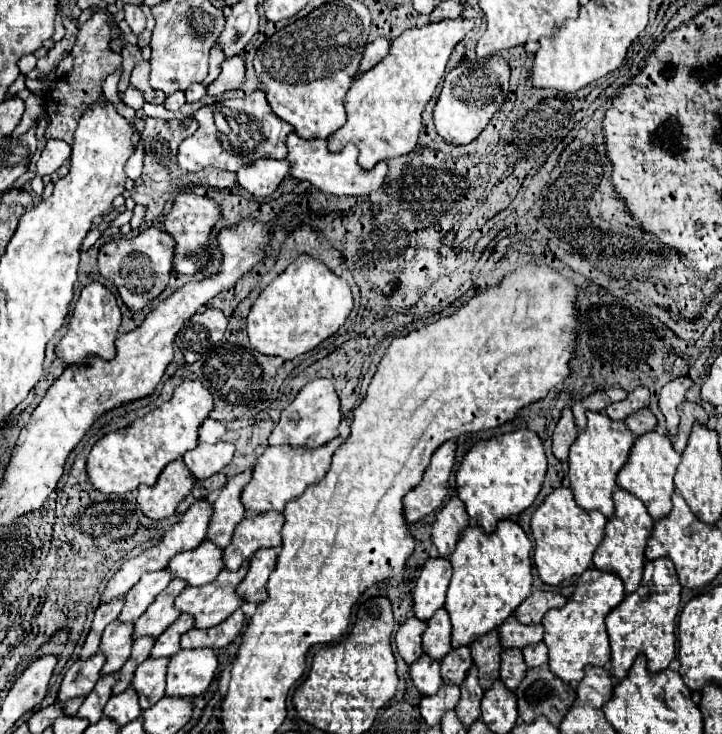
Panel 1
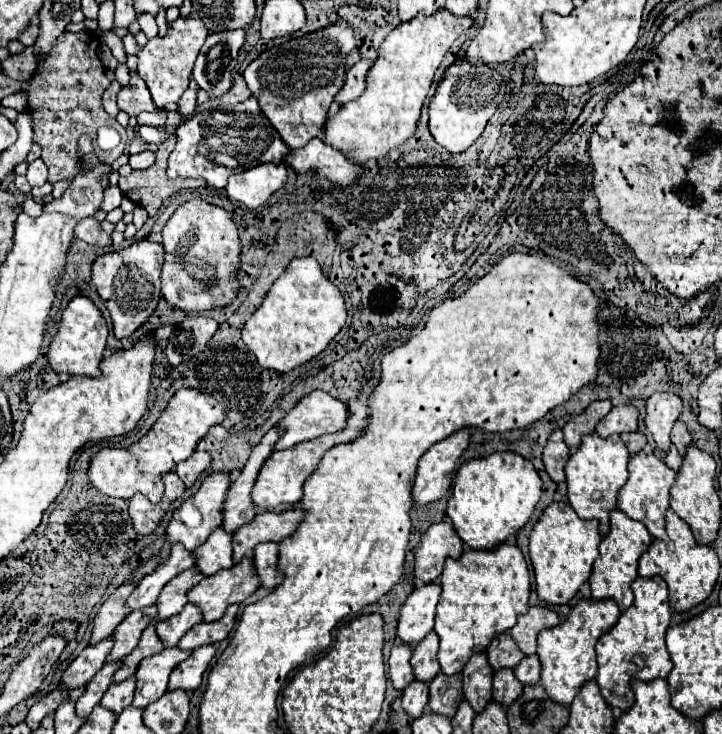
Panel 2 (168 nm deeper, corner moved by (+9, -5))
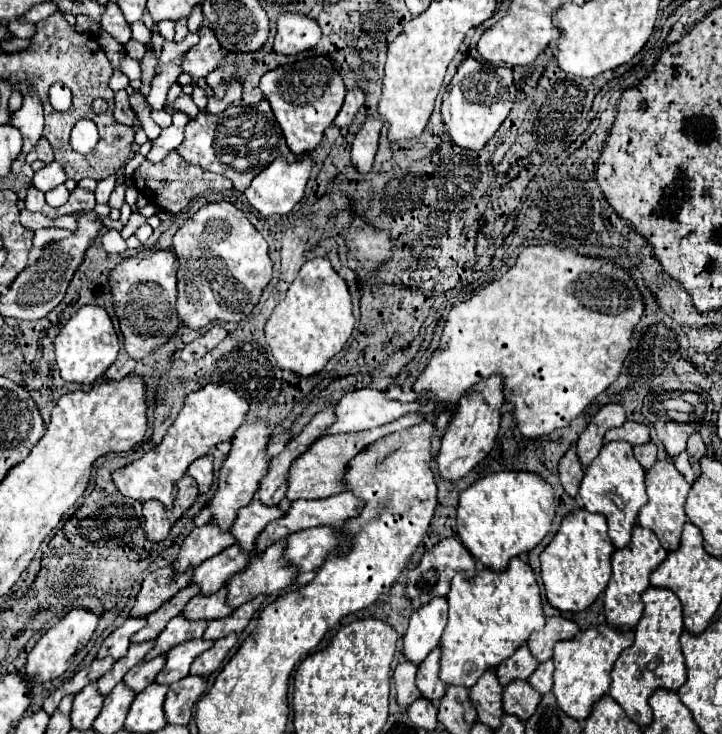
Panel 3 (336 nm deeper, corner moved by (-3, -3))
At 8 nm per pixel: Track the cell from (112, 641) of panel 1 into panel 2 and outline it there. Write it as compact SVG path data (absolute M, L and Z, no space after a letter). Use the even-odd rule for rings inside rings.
M148 606L148 608L142 608L142 610L130 612L130 616L124 618L124 622L120 622L118 628L116 628L116 632L112 634L114 648L108 654L106 662L122 660L124 656L128 656L136 648L136 644L138 644L138 640L142 636L142 630L150 624L150 620L154 616L156 616L156 608L154 606Z

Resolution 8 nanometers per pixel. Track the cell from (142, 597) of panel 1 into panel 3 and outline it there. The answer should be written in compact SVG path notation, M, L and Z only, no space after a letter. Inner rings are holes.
M206 522L202 526L196 526L180 548L176 568L186 570L188 566L198 566L232 544L234 542L230 530L220 530L216 522Z

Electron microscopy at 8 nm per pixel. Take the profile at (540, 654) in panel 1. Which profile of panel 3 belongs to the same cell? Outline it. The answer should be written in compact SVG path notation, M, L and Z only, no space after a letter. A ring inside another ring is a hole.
M546 660L546 662L538 664L534 674L528 678L528 682L534 686L534 690L538 690L540 694L546 694L552 690L552 684L554 684L552 672L554 672L554 664L552 664L552 660Z

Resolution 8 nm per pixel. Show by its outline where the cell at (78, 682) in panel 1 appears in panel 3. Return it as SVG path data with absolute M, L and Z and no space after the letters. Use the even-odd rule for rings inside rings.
M128 618L120 628L116 628L100 646L98 650L98 658L104 658L104 656L112 656L114 660L120 660L128 646L130 646L130 638L132 634L136 634L142 626L144 626L146 618Z

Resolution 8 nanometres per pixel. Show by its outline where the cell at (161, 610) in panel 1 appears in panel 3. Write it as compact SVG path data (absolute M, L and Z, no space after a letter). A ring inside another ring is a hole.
M234 544L196 566L192 584L198 584L202 594L212 594L220 590L228 582L228 578L236 576L240 570L246 570L248 558L252 558L252 554L256 554L256 550L244 554L244 550Z

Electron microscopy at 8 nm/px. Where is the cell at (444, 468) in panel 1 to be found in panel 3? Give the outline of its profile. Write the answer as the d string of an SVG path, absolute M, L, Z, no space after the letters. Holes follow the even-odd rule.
M492 374L492 378L480 380L476 386L472 386L468 390L468 394L464 394L460 398L458 406L454 408L454 416L450 420L450 426L442 438L440 454L436 458L440 476L444 480L456 482L456 480L464 478L492 450L496 434L500 430L500 408L504 404L502 388L504 388L504 376Z

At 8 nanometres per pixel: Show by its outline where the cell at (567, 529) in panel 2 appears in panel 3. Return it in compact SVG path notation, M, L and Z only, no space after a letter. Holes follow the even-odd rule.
M584 508L570 512L562 520L552 542L540 554L542 582L552 608L560 612L586 610L608 586L612 554L614 546L606 532L606 518L602 514L592 514Z

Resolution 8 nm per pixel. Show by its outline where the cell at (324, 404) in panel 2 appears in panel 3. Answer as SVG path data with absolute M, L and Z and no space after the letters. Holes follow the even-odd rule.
M364 388L348 392L336 404L336 422L328 428L328 434L338 432L360 432L380 424L394 422L396 418L418 412L422 402L398 402L390 400L382 390Z

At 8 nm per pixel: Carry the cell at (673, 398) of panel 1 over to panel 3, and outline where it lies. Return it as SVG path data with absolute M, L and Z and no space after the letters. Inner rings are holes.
M656 418L654 428L658 434L658 440L664 444L664 450L670 458L684 452L688 436L698 432L696 422L668 422L668 420L660 420L660 418Z

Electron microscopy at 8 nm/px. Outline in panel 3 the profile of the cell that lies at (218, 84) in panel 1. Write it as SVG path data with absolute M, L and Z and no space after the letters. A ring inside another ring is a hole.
M180 94L174 102L166 102L166 112L168 114L176 114L176 112L184 112L190 120L198 114L198 108L196 108L196 104L194 104L194 100L192 100L192 96L190 94Z

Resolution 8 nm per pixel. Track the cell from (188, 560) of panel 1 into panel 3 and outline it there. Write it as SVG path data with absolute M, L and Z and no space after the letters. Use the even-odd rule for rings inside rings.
M254 498L248 506L240 508L238 518L236 518L230 532L234 534L240 548L250 552L254 548L254 544L256 544L256 538L266 528L266 524L270 524L272 520L278 520L284 514L286 512L280 506L266 506L264 502Z

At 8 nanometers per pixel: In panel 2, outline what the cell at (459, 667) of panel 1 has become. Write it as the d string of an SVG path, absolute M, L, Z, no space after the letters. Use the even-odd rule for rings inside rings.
M440 672L440 674L436 674L434 680L428 682L428 688L430 688L428 708L436 714L444 714L444 716L452 718L462 700L462 674L444 676Z

